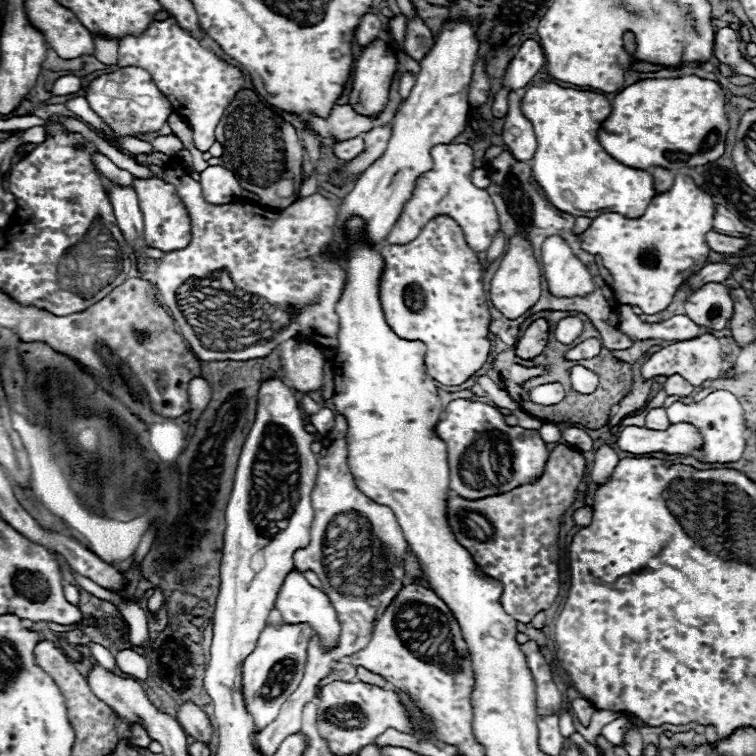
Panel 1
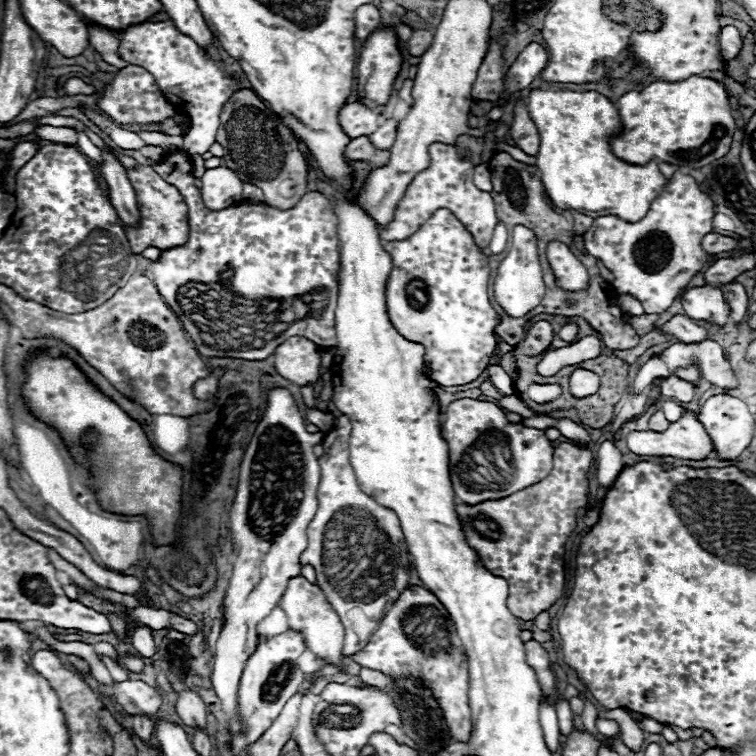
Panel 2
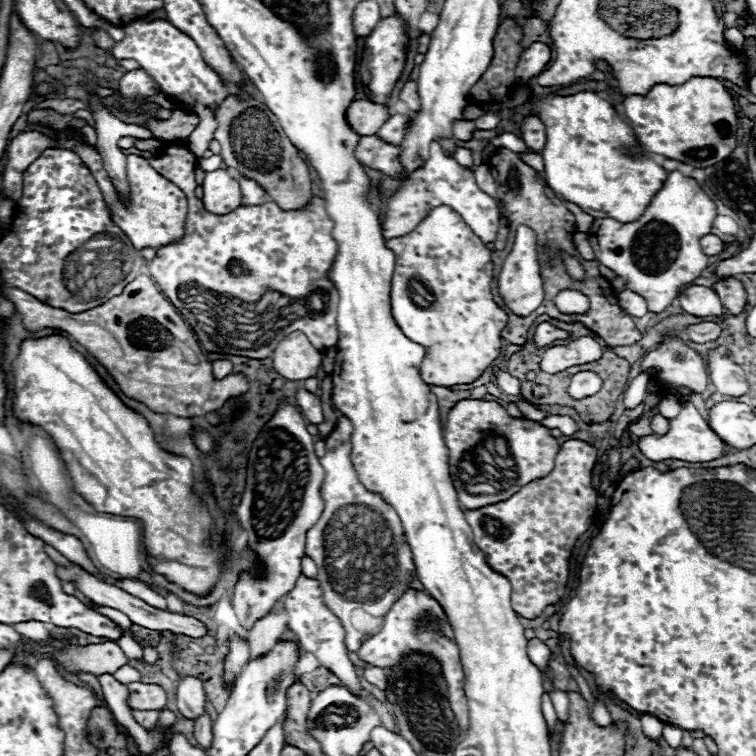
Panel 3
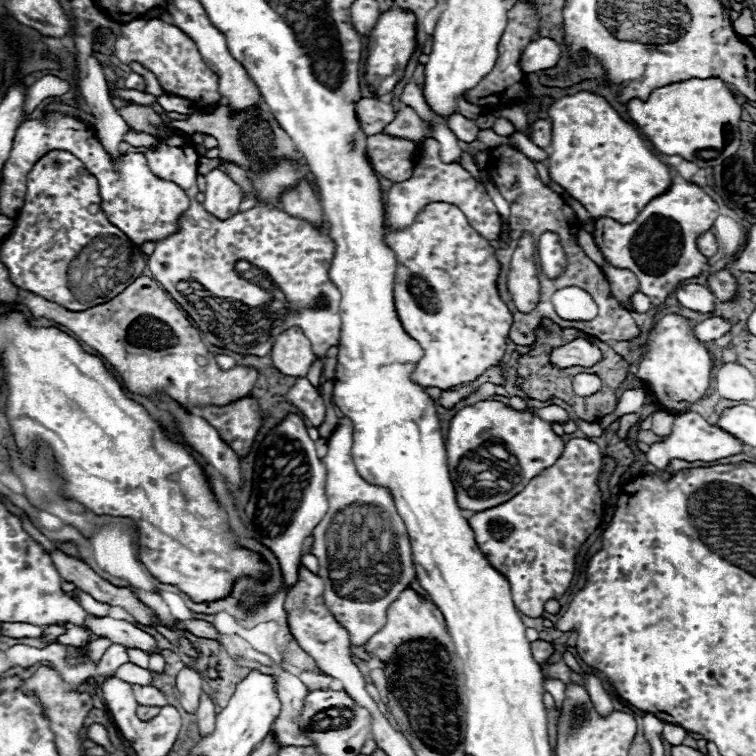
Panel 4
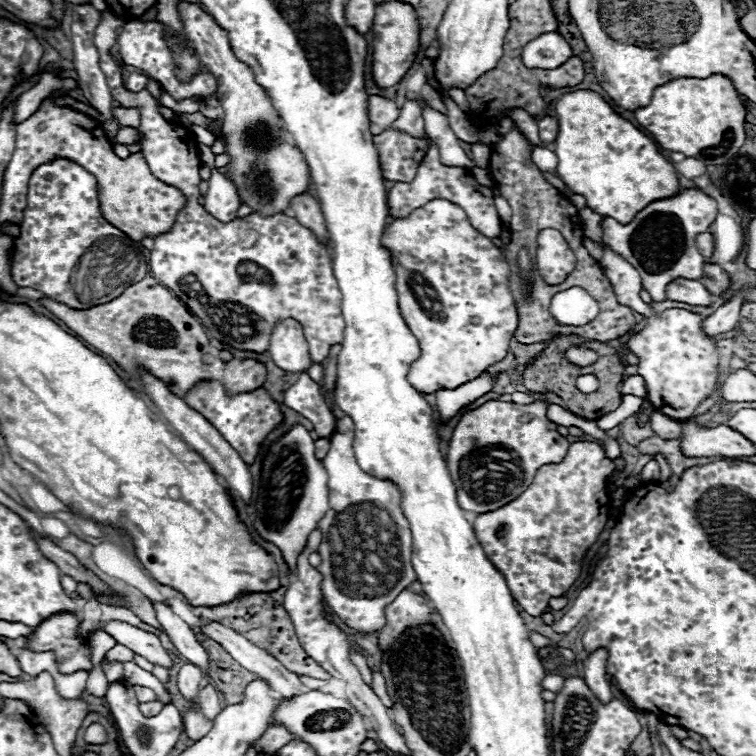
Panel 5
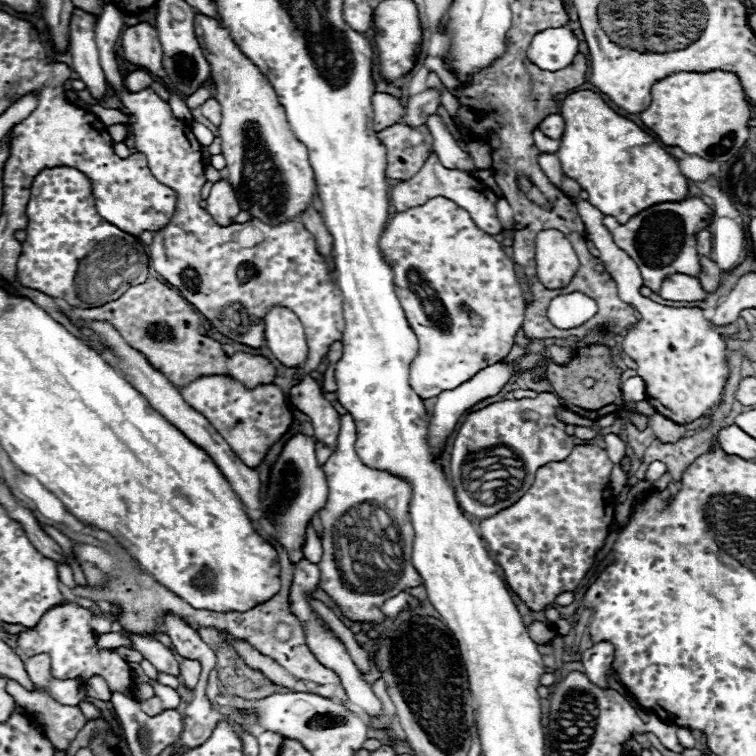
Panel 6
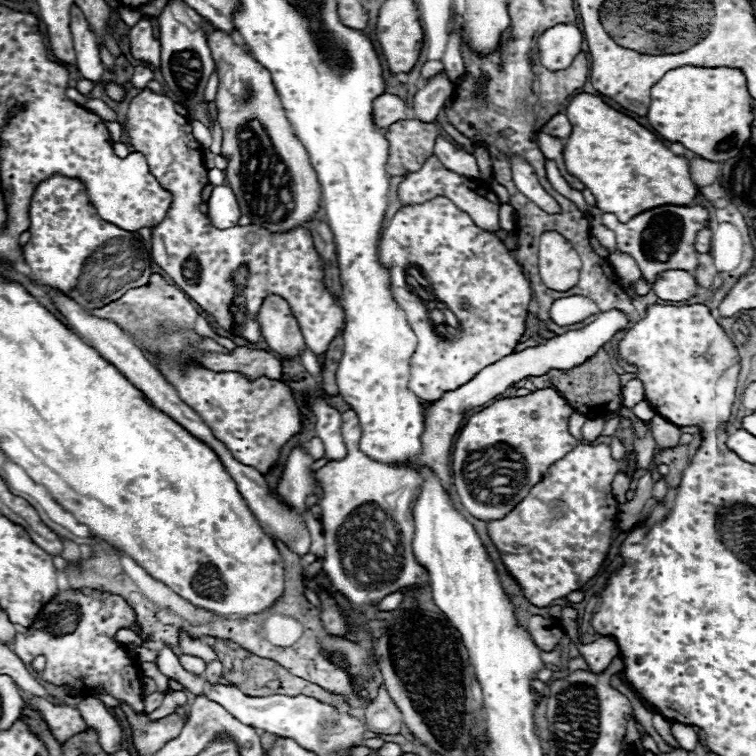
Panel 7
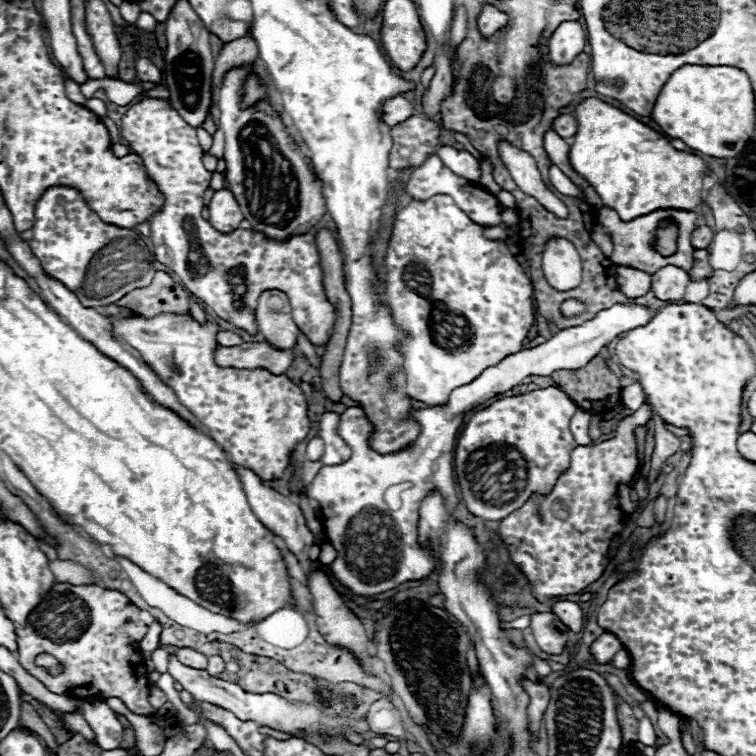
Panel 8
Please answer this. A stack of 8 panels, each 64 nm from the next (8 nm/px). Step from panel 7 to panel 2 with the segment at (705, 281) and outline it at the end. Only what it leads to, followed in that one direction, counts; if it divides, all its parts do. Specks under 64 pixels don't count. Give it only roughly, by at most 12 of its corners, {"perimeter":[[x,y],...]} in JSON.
{"perimeter":[[740,282],[720,284],[730,318],[740,322],[748,310],[748,294]]}

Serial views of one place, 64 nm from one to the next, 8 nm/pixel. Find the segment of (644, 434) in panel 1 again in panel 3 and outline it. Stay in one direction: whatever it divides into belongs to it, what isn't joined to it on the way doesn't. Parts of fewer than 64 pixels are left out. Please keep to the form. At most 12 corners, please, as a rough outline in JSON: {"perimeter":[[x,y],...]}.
{"perimeter":[[686,402],[668,434],[640,438],[652,462],[710,462],[728,446]]}

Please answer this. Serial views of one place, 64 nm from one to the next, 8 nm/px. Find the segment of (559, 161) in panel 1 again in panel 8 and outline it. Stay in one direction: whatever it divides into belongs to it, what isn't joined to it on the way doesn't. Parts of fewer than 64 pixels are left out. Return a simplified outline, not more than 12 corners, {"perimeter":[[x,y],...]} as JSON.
{"perimeter":[[598,98],[570,162],[628,222],[702,202],[702,156]]}

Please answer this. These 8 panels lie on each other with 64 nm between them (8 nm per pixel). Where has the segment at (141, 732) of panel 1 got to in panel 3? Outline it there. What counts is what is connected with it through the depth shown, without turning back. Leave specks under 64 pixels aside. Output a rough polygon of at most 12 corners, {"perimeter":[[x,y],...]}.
{"perimeter":[[134,710],[134,720],[150,728],[158,720],[156,710]]}

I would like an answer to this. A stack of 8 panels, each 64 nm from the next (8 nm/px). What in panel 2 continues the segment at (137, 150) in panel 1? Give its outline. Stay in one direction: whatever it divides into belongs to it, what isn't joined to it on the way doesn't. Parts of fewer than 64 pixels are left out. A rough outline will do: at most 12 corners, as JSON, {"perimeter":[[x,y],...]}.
{"perimeter":[[118,130],[112,142],[124,150],[138,150],[142,140],[128,130]]}

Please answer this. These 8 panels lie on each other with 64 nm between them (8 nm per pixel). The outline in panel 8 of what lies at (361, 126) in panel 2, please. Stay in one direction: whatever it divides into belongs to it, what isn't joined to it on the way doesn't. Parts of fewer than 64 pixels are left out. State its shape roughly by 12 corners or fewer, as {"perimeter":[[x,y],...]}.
{"perimeter":[[396,96],[384,104],[382,120],[388,126],[414,114],[406,98]]}

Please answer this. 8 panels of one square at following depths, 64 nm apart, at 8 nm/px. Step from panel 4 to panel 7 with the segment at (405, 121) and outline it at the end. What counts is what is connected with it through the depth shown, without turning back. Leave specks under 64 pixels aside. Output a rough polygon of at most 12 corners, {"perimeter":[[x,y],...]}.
{"perimeter":[[436,74],[414,98],[414,116],[434,122],[454,84]]}

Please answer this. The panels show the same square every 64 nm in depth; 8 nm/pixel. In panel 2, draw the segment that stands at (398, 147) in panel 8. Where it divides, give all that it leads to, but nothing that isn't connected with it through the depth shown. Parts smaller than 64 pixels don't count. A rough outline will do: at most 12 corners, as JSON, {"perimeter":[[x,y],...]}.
{"perimeter":[[366,136],[346,146],[348,160],[384,166],[390,150],[376,150]]}

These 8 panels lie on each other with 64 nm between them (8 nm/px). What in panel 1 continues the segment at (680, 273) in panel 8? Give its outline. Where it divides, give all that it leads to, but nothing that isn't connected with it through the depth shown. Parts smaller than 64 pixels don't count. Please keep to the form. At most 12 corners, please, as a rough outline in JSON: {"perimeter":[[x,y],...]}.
{"perimeter":[[704,284],[684,302],[698,326],[724,330],[734,302],[724,284]]}

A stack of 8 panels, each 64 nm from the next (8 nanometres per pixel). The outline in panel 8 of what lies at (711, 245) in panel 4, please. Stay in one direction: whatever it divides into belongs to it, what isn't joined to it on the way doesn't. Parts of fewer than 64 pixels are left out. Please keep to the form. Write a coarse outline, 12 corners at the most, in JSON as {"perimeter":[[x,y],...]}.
{"perimeter":[[698,226],[692,232],[694,248],[708,248],[712,230]]}

